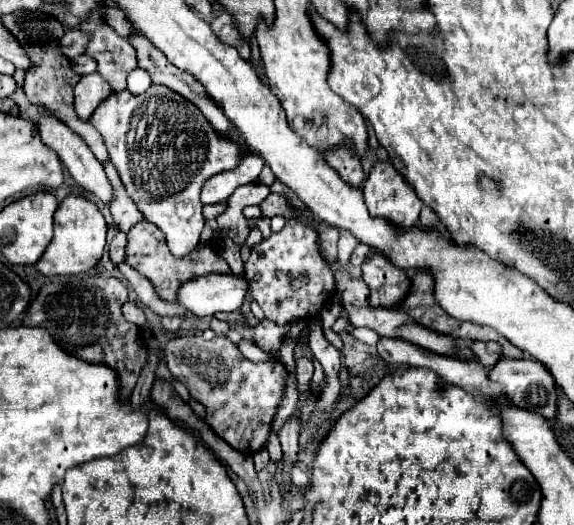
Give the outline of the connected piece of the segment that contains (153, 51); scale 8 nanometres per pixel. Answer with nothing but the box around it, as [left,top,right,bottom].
[129,31,239,141]

